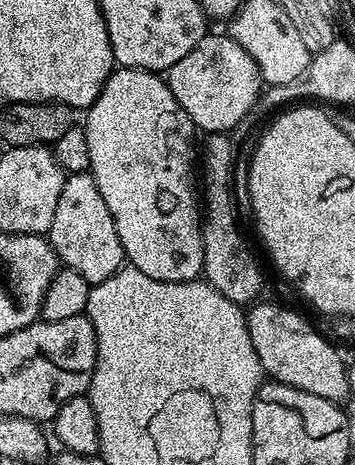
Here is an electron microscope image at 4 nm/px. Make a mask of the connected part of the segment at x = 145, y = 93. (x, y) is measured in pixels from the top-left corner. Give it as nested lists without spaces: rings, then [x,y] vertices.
[[[117,67],[104,83],[103,89],[98,94],[96,101],[93,102],[92,107],[87,109],[85,116],[86,122],[82,127],[89,143],[90,171],[99,193],[106,201],[106,210],[110,210],[111,217],[114,218],[115,230],[117,230],[119,241],[124,247],[127,263],[133,268],[142,270],[142,274],[150,274],[150,278],[162,282],[186,282],[197,279],[203,273],[204,263],[202,262],[202,234],[200,233],[202,212],[198,186],[197,183],[196,186],[194,184],[194,134],[196,135],[196,127],[186,114],[186,110],[182,110],[182,106],[178,106],[178,102],[170,94],[167,79],[163,75],[147,72],[141,68]]]

